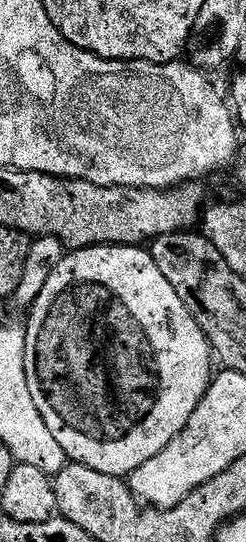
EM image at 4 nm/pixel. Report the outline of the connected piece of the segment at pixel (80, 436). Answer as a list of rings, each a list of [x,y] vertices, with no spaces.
[[[87,246],[85,250],[67,253],[66,257],[56,264],[52,276],[48,276],[48,284],[40,292],[33,306],[29,307],[30,319],[25,319],[26,327],[26,359],[24,368],[27,370],[29,391],[35,401],[36,408],[44,418],[56,441],[66,453],[70,462],[79,462],[88,468],[96,468],[96,472],[104,472],[108,476],[125,479],[136,468],[148,464],[152,456],[164,452],[168,444],[188,424],[192,412],[206,395],[206,390],[212,381],[212,349],[204,332],[193,318],[192,312],[184,301],[176,294],[172,284],[164,273],[156,266],[156,261],[149,249],[142,246]]]

